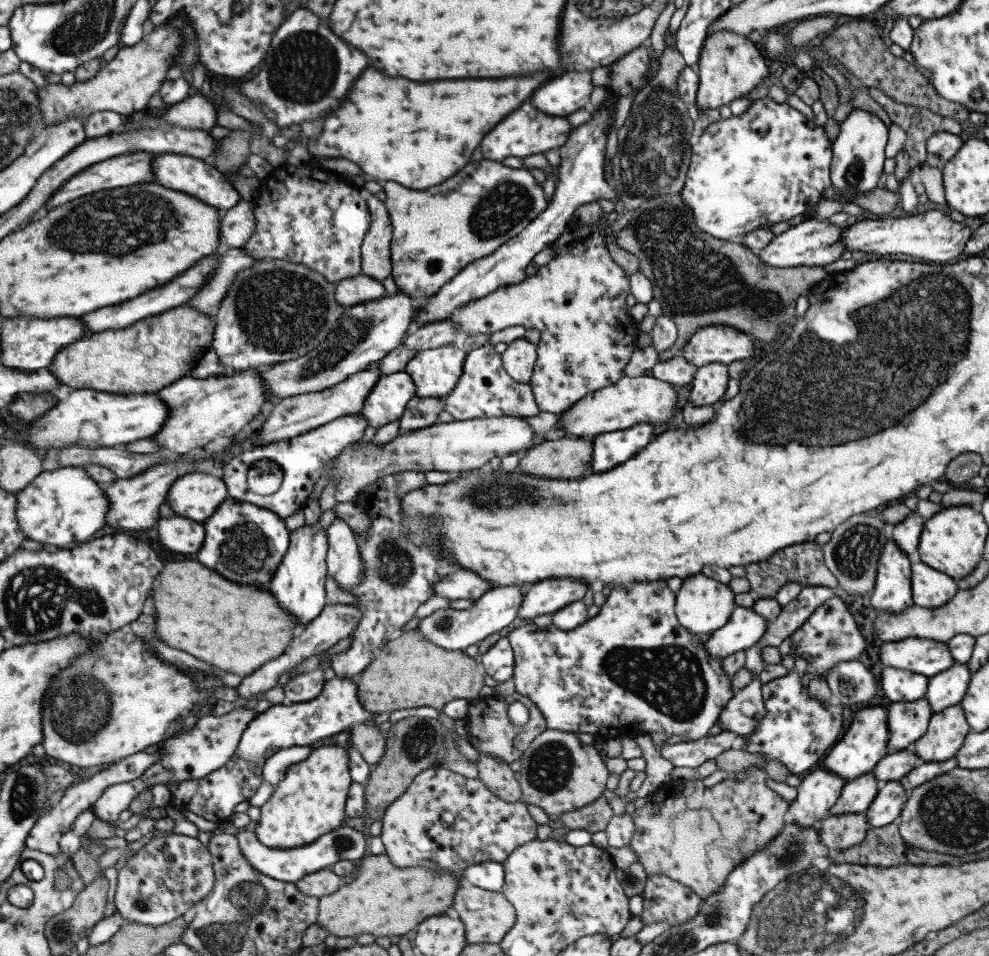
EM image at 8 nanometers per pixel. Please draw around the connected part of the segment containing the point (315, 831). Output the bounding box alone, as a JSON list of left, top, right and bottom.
[251,746,352,848]

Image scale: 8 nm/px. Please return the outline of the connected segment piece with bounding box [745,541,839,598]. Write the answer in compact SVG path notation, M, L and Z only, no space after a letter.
M804 541L781 548L766 560L745 565L745 571L751 590L759 594L759 598L774 598L778 590L787 582L797 582L803 587L825 586L839 591L836 577L824 562L823 546L816 541Z

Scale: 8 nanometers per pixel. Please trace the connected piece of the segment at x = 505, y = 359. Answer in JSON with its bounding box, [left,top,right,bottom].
[501,339,537,384]

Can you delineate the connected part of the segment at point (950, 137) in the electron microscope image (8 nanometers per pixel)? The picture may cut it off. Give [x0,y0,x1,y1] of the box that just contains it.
[926,132,964,170]

